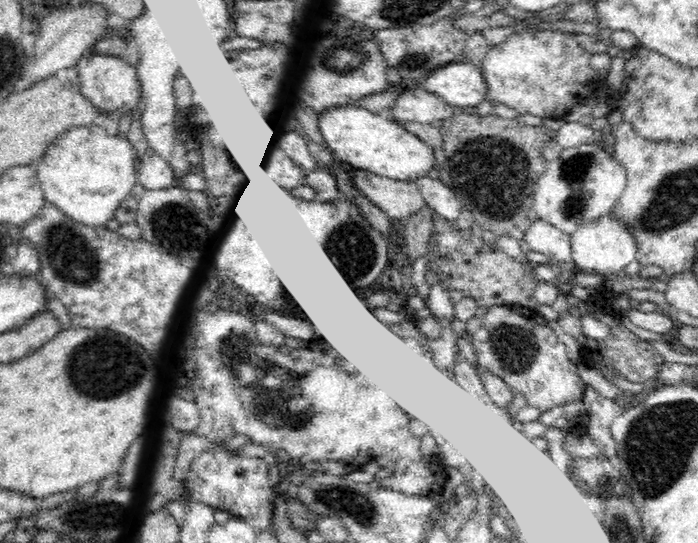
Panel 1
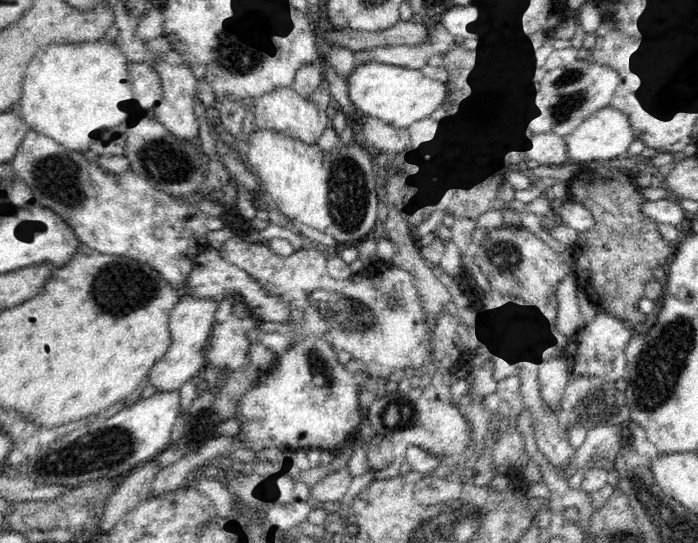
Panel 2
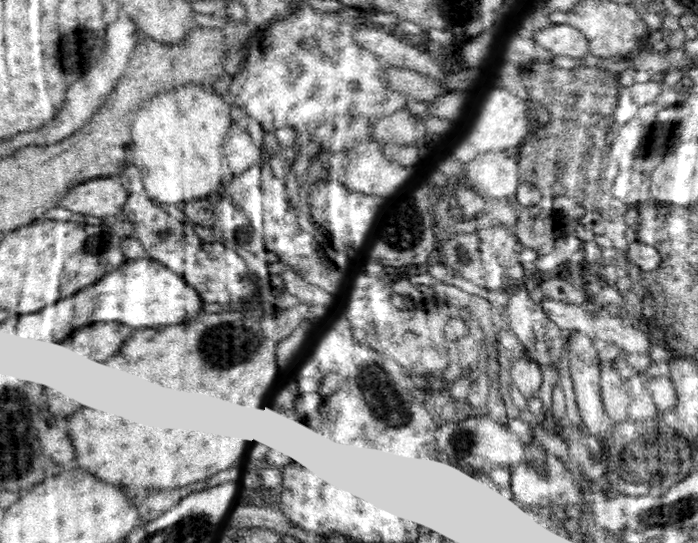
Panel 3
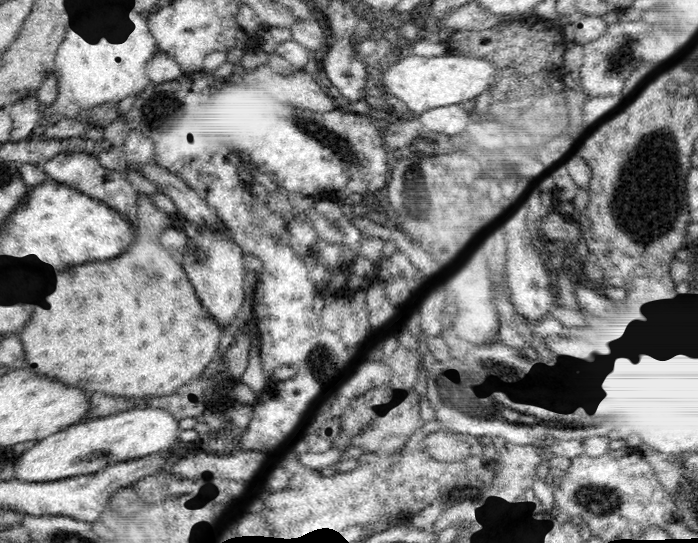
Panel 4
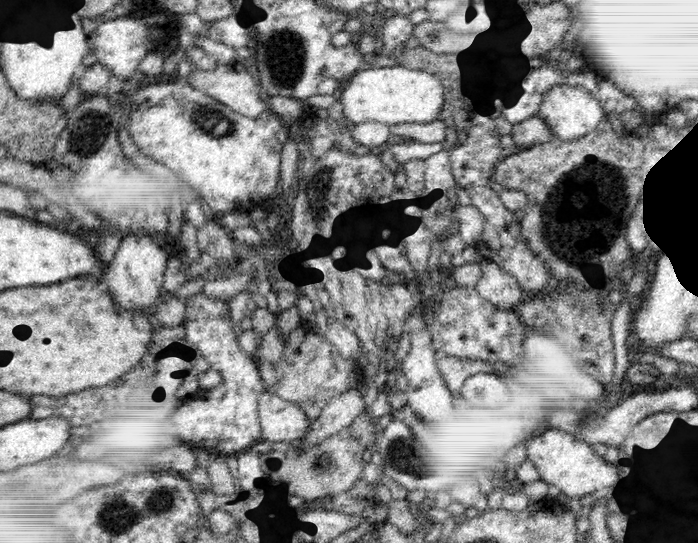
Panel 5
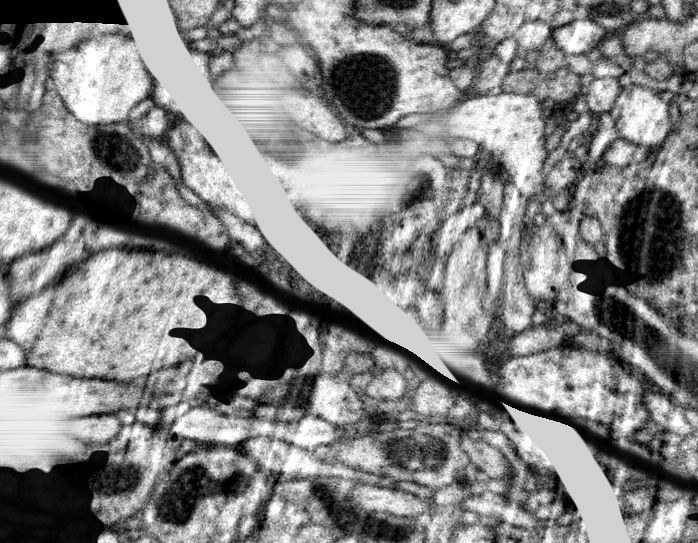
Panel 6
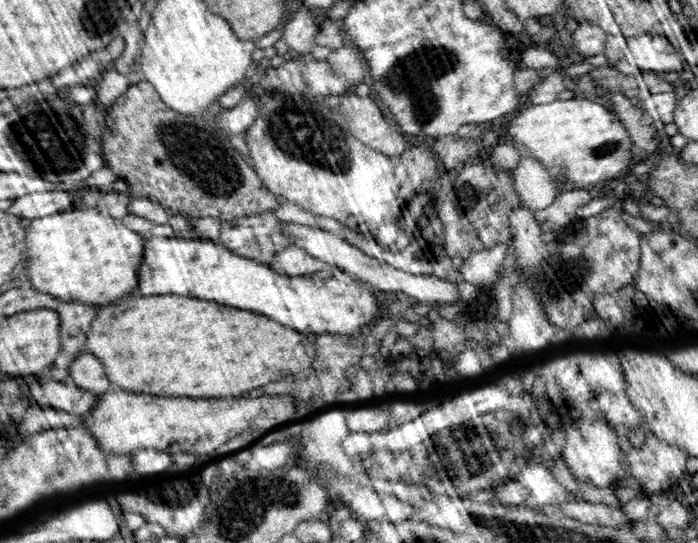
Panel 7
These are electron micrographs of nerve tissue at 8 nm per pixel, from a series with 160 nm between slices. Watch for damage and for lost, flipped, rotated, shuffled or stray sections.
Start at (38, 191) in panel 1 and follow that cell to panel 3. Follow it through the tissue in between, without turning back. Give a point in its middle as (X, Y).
(104, 198)

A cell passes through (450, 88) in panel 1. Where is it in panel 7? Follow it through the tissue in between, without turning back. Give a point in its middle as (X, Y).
(652, 54)

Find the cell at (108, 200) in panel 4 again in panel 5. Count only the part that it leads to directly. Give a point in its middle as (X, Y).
(0, 197)

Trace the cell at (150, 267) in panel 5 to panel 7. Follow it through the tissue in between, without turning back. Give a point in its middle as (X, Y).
(292, 263)

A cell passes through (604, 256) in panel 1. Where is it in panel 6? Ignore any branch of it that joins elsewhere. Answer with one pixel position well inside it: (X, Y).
(642, 117)

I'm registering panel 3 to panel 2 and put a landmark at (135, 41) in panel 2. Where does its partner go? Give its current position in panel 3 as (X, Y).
(229, 104)

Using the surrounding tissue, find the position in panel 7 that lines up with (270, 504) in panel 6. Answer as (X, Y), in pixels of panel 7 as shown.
(323, 524)

